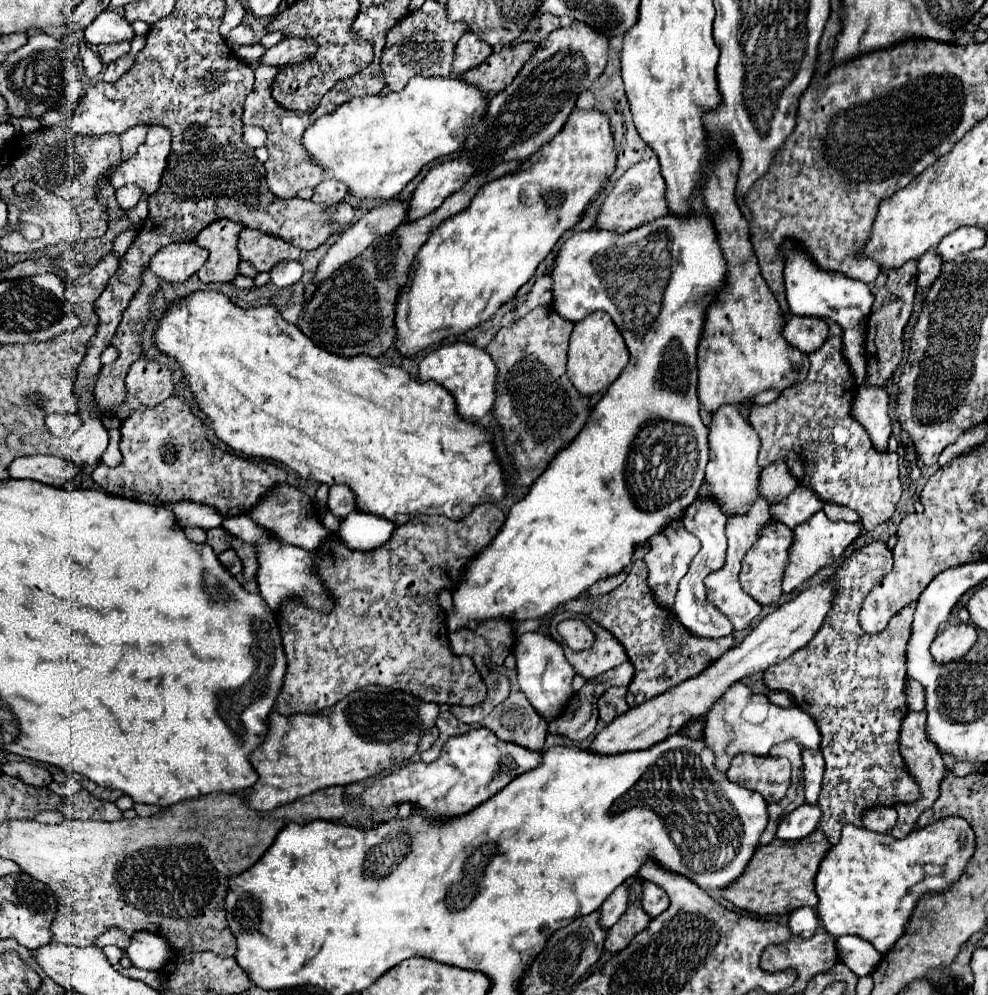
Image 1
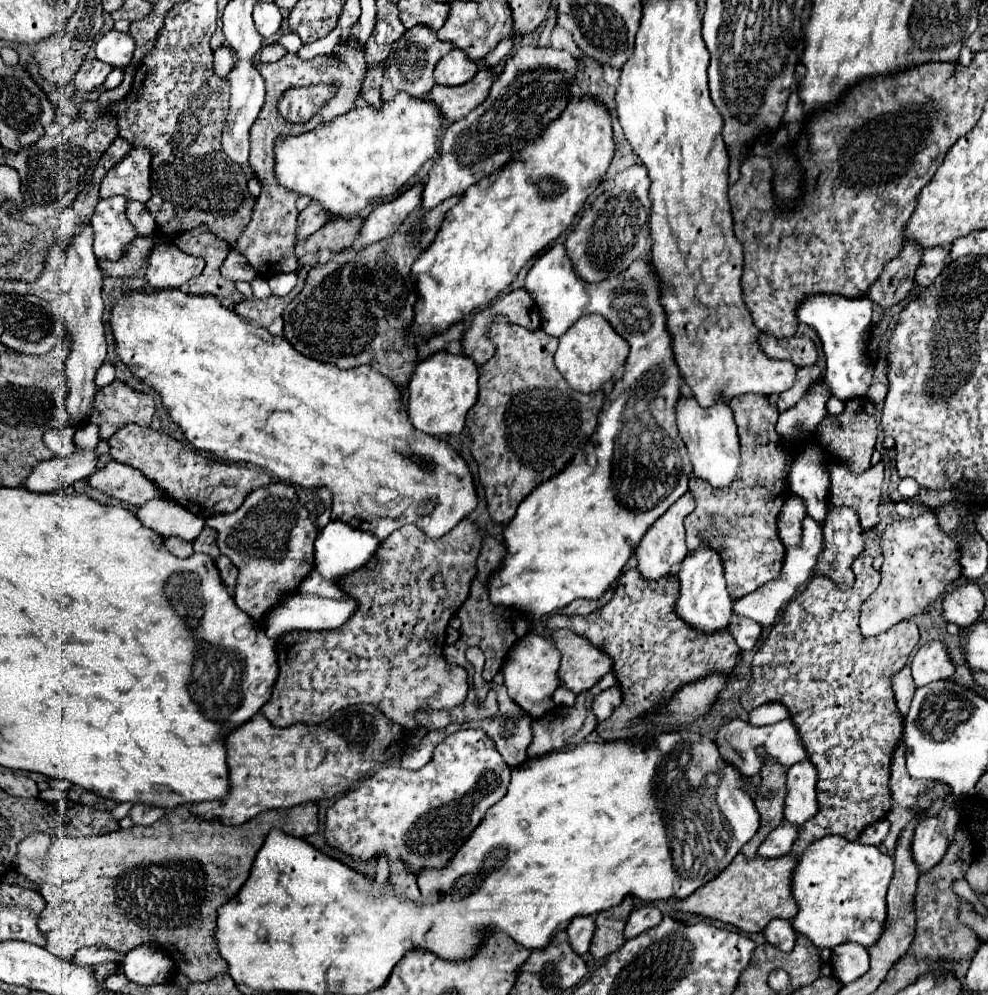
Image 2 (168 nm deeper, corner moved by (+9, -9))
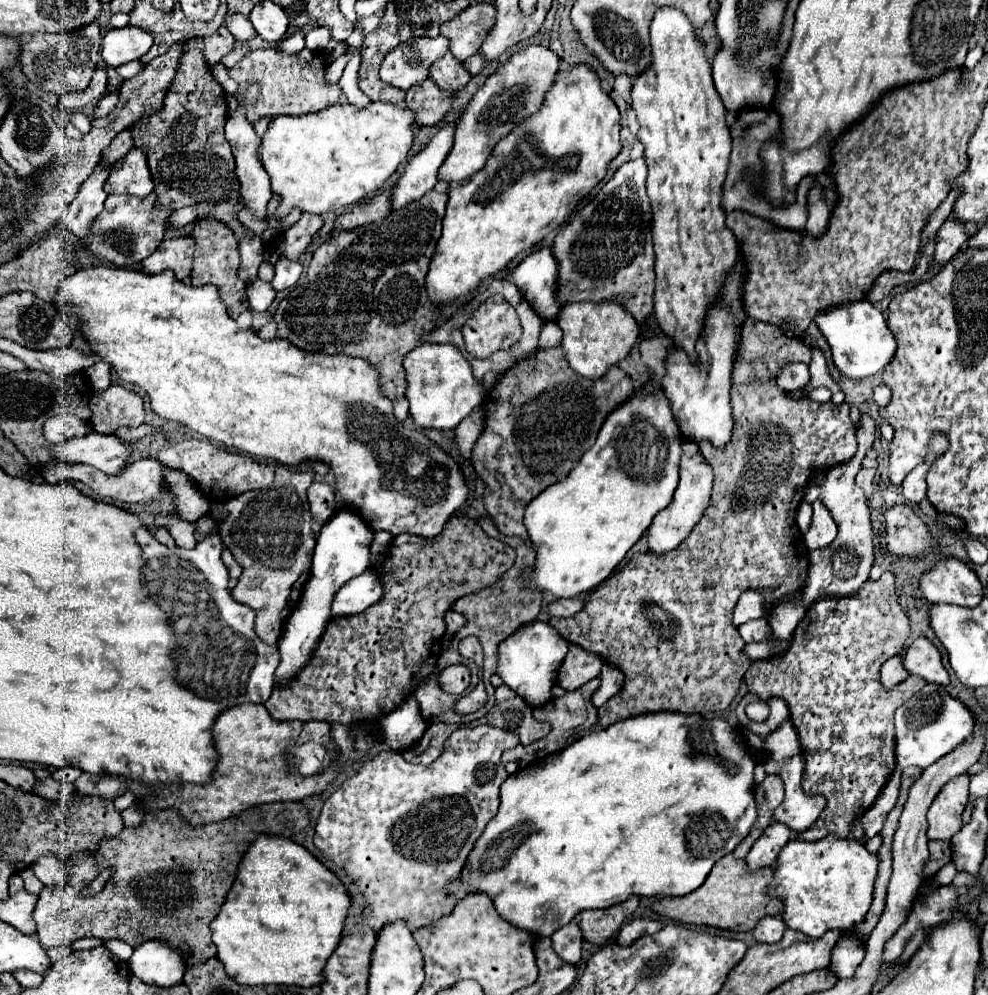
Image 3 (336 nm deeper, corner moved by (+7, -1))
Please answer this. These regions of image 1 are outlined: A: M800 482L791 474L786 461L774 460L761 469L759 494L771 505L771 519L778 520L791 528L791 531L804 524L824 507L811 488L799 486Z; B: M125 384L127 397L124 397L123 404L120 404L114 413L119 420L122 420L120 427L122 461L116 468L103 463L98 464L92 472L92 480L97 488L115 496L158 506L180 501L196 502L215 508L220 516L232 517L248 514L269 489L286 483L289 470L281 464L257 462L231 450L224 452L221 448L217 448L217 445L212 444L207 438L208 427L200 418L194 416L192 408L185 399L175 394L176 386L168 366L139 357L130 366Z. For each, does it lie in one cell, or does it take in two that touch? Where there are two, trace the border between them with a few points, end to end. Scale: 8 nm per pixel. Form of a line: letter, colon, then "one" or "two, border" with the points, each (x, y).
A: two, border (798, 486), (782, 499), (770, 504)
B: two, border (174, 394), (153, 406), (140, 406), (122, 421)

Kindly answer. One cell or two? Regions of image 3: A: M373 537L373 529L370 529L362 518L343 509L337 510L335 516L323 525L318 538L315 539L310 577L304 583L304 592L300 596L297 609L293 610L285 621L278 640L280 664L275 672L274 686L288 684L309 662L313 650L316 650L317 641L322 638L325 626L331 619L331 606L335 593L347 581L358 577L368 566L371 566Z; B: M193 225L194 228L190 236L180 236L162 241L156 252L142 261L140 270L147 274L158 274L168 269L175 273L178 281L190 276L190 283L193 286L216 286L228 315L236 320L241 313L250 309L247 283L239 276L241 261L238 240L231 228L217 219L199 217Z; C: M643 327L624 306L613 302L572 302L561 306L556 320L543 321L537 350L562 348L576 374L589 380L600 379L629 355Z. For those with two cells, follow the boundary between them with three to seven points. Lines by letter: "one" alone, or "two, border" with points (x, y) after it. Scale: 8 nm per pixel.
A: one
B: two, border (192, 235), (194, 250), (189, 275)
C: two, border (556, 320), (556, 324), (562, 332), (561, 347)

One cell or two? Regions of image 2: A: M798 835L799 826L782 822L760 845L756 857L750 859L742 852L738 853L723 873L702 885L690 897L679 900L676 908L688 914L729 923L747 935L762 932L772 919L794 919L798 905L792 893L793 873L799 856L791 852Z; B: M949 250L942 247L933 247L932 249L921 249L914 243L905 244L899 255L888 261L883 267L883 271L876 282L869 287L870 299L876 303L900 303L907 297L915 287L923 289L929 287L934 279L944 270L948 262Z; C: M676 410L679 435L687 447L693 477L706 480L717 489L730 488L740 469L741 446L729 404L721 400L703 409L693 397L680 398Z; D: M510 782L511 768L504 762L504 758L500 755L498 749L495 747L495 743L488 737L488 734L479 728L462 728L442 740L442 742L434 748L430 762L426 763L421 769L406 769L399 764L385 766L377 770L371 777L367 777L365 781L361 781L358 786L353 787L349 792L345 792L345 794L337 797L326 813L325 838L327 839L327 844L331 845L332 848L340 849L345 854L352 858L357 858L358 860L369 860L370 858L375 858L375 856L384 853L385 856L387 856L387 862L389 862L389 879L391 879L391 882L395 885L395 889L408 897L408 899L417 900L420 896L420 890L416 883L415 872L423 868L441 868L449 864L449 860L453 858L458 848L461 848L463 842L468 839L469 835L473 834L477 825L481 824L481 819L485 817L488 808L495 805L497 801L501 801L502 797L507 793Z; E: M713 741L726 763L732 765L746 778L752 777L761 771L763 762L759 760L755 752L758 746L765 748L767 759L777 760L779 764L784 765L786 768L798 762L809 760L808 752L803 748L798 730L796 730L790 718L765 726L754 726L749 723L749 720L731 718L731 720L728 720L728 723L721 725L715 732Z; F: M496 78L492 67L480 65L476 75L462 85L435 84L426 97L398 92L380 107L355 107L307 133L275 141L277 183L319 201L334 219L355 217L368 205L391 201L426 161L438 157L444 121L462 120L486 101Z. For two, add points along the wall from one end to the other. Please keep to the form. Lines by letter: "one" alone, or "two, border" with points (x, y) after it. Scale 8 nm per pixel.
A: two, border (790, 853), (773, 857), (764, 857), (756, 854)
B: two, border (923, 251), (914, 274), (914, 284), (916, 286)
C: one
D: one
E: one
F: two, border (426, 96), (437, 108), (447, 119)

